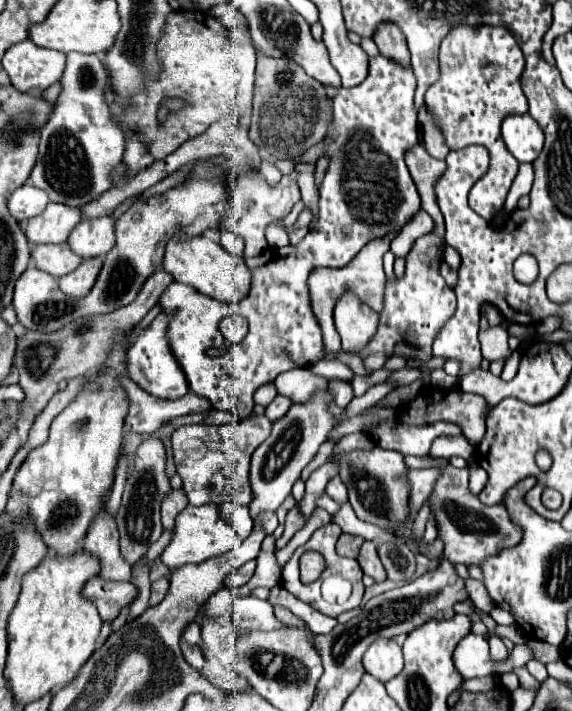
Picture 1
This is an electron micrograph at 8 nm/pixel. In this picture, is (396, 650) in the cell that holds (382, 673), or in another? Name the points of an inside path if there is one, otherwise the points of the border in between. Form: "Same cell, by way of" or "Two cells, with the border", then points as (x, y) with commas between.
Same cell, by way of (383, 673), (385, 662)

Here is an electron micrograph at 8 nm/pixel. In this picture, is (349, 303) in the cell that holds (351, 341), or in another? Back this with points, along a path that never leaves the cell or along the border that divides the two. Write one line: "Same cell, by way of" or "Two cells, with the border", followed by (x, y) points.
Same cell, by way of (346, 322)

